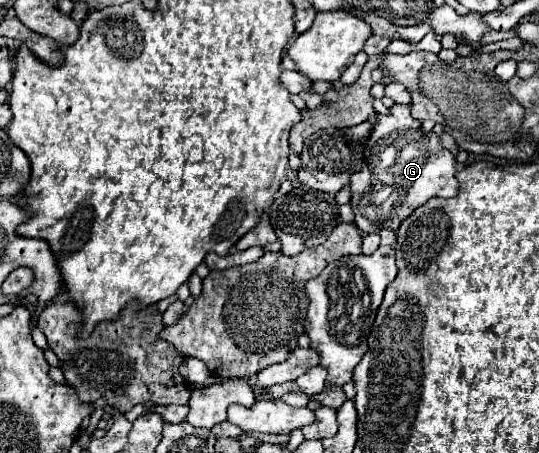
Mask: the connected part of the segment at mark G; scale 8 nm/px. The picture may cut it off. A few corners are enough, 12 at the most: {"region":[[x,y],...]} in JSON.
{"region":[[410,108],[378,116],[352,174],[364,234],[456,196],[456,160]]}

